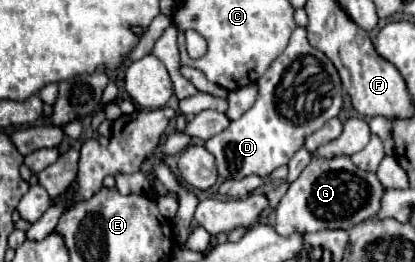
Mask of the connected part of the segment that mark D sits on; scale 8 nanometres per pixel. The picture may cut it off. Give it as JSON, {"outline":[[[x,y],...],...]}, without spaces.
{"outline":[[[300,26],[292,32],[286,50],[272,62],[272,66],[266,70],[266,74],[258,80],[258,86],[260,86],[260,92],[258,92],[256,104],[248,112],[244,112],[238,120],[232,120],[226,130],[222,130],[214,138],[206,140],[206,144],[204,144],[206,150],[214,154],[216,166],[218,166],[218,172],[222,178],[240,180],[250,174],[258,174],[262,178],[270,176],[272,170],[288,164],[288,160],[294,156],[294,152],[298,148],[302,148],[302,144],[304,144],[306,136],[310,136],[310,132],[316,132],[328,120],[336,118],[342,108],[342,82],[340,82],[336,66],[328,60],[328,56],[324,52],[310,46],[310,42],[306,38],[306,28],[300,28]]]}

